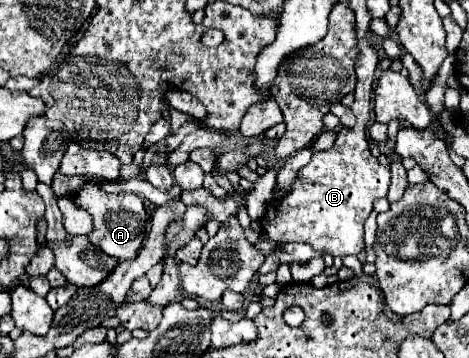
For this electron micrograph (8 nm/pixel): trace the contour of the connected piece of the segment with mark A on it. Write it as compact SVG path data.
M92 180L78 192L78 200L82 200L82 208L88 210L94 218L94 230L88 236L92 244L96 244L108 256L114 256L118 260L128 260L130 256L138 256L146 234L148 214L144 210L142 200L136 194L106 194L104 190L98 188L96 180Z

